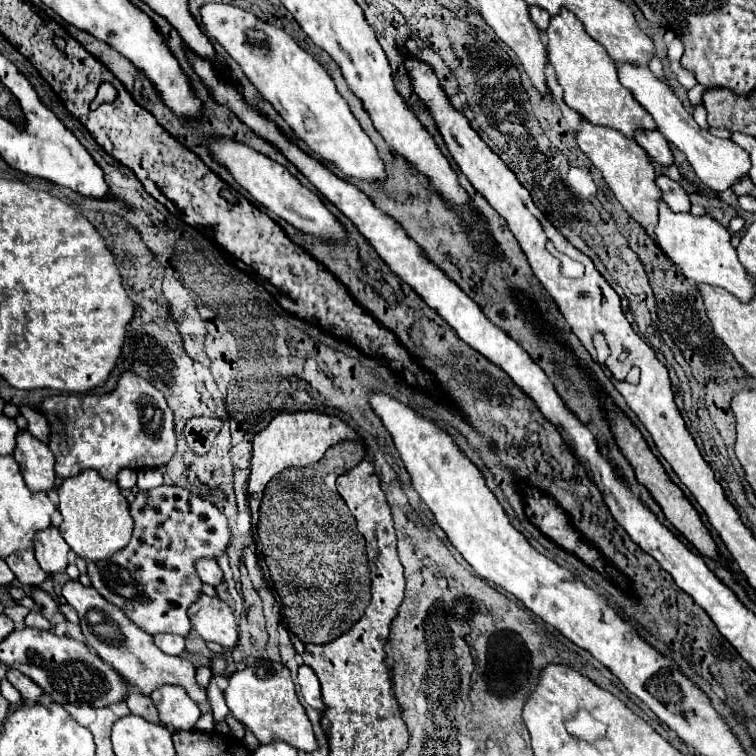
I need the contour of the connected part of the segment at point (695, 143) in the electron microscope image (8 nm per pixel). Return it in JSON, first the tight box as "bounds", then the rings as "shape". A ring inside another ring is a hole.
{"bounds":[617,62,751,192],"shape":[[[623,62],[617,66],[617,74],[619,74],[619,82],[625,88],[629,88],[633,92],[635,100],[653,116],[657,130],[665,136],[665,140],[675,144],[687,156],[689,164],[693,166],[693,170],[703,186],[707,186],[709,190],[725,192],[733,182],[737,182],[741,176],[745,176],[749,172],[749,168],[751,168],[749,154],[741,146],[737,146],[733,140],[715,138],[707,130],[703,130],[693,120],[693,116],[685,110],[685,106],[675,96],[671,86],[667,82],[661,82],[649,68],[645,68],[643,64]]]}

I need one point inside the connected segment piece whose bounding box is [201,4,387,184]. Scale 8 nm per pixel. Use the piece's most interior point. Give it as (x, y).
(299, 88)

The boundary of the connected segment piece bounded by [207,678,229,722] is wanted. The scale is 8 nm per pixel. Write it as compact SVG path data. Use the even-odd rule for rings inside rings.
M215 678L209 680L207 694L209 694L209 702L211 702L211 710L213 710L215 722L217 722L217 720L223 720L223 718L229 714L229 708L227 708L227 704L225 704L225 700L223 700L223 694L221 694Z

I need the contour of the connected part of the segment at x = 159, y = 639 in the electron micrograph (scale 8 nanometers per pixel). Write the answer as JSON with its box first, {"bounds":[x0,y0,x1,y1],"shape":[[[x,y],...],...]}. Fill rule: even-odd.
{"bounds":[153,634,185,656],"shape":[[[155,634],[153,638],[155,638],[155,644],[157,644],[165,654],[179,656],[179,654],[185,650],[183,636],[177,636],[177,634]]]}

